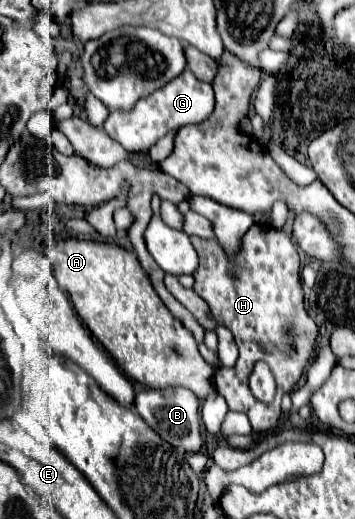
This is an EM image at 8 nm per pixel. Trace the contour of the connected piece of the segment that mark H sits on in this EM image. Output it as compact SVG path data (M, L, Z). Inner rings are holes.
M254 224L248 230L248 234L244 236L242 250L240 250L240 254L236 254L238 258L228 258L216 240L202 240L202 238L190 238L190 240L196 246L196 252L200 258L200 266L194 272L194 278L196 278L194 290L210 304L212 314L218 320L218 324L224 324L228 330L232 330L236 344L240 348L240 358L236 360L236 364L232 368L224 368L224 366L216 368L214 388L226 400L230 410L244 412L250 418L252 430L256 434L266 432L278 424L278 420L282 416L282 410L280 410L282 396L286 392L290 392L294 388L294 384L300 380L304 368L310 364L314 348L320 342L320 332L318 332L314 320L304 310L304 294L302 294L302 284L300 284L300 274L298 274L300 272L298 248L286 230L276 230L276 228L258 226L258 224ZM258 360L268 362L272 374L276 376L278 392L276 392L276 398L272 404L264 404L264 402L256 400L248 388L248 376L252 372L252 366Z

